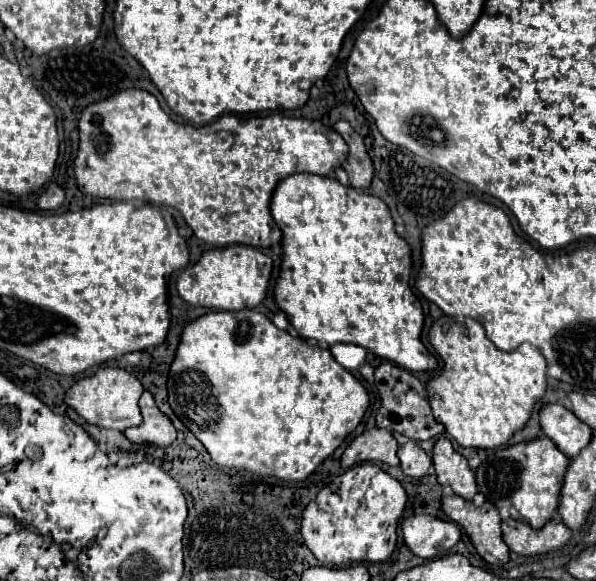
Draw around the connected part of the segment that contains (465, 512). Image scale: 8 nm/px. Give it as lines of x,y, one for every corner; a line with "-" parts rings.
451,495
441,499
441,507
453,523
461,525
487,563
505,565
509,561
509,549
501,537
501,517
491,503
479,507
459,495

